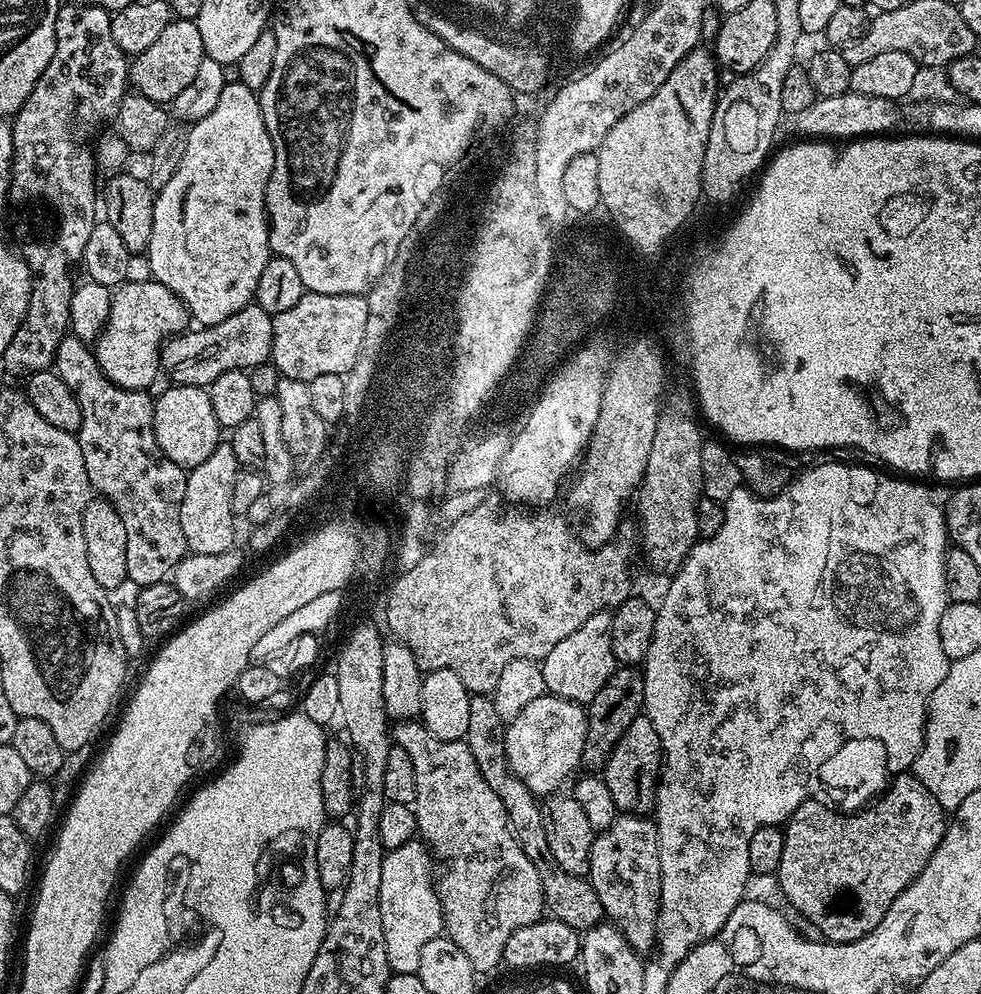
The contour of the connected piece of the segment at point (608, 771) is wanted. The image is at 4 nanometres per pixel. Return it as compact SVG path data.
M641 714L626 726L626 734L618 738L618 746L604 763L602 775L617 809L624 814L648 814L656 807L656 786L662 775L660 739L646 714Z

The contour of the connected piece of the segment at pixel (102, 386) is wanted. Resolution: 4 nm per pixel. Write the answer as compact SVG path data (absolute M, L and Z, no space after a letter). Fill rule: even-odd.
M65 334L58 346L54 370L62 378L62 382L66 382L66 386L70 386L76 393L82 410L78 439L82 458L86 462L88 483L95 491L96 488L100 491L97 493L103 499L111 502L114 510L118 510L118 518L122 518L122 526L126 526L126 574L129 581L140 588L165 583L188 552L180 517L182 498L186 498L188 472L170 462L170 458L166 458L166 454L162 454L158 446L154 434L153 397L148 397L147 391L123 388L106 378L89 345L71 334Z

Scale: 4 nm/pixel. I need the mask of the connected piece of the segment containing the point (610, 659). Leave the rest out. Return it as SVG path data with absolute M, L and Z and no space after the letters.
M599 612L594 618L586 618L574 634L562 638L550 654L540 664L545 689L551 695L561 696L581 706L586 706L608 684L610 674L616 671L618 665L614 658L614 650L610 646L610 626L612 625L612 612Z

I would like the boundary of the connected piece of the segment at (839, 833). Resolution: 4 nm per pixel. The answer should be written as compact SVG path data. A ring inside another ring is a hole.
M914 774L897 775L879 799L863 810L847 812L829 807L819 798L813 798L802 802L788 817L783 825L782 862L774 876L780 879L781 894L821 932L817 933L825 941L849 944L870 934L886 918L886 910L890 910L894 898L926 866L944 837L946 809Z

